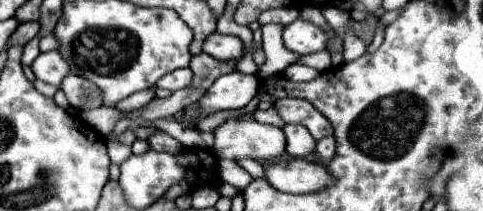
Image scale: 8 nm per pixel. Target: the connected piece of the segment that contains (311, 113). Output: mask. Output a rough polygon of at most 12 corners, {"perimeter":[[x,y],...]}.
{"perimeter":[[279,99],[285,123],[299,123],[319,141],[331,123],[305,99]]}

